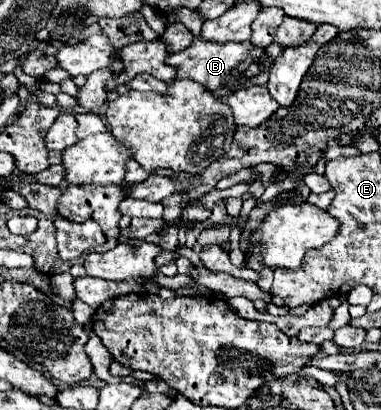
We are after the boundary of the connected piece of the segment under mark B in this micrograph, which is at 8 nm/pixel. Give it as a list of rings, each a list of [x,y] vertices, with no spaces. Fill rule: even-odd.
[[[200,37],[192,41],[190,47],[186,47],[180,53],[174,53],[166,59],[172,67],[178,69],[176,79],[192,79],[200,85],[204,85],[216,99],[222,99],[238,87],[252,87],[252,85],[266,85],[268,71],[274,63],[274,59],[264,59],[264,49],[250,47],[250,43],[206,43]]]

